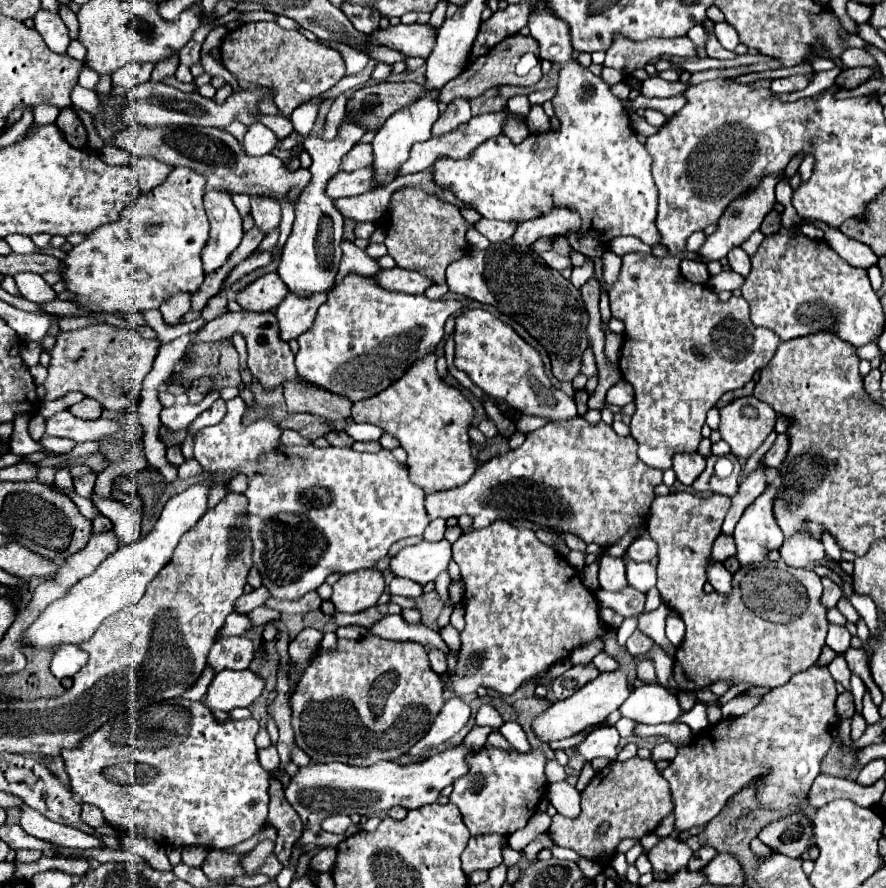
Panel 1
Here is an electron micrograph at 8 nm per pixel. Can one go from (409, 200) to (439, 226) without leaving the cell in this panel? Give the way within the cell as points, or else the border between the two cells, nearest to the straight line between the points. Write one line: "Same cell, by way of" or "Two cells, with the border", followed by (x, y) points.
Same cell, by way of (415, 205)

